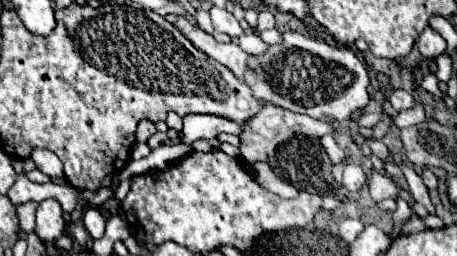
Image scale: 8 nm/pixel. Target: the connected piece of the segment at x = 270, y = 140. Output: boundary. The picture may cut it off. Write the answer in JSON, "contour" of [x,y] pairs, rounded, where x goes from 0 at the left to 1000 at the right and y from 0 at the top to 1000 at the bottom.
{"contour":[[[578,410],[578,426],[551,457],[543,480],[530,488],[530,527],[525,527],[525,598],[543,637],[560,637],[560,629],[586,629],[586,613],[600,598],[600,582],[621,559],[626,543],[652,527],[670,527],[685,543],[698,543],[713,520],[731,520],[731,496],[722,488],[722,473],[705,473],[705,465],[687,465],[678,449],[661,449],[661,441],[643,441],[643,434],[626,434],[621,418],[591,418]]]}

